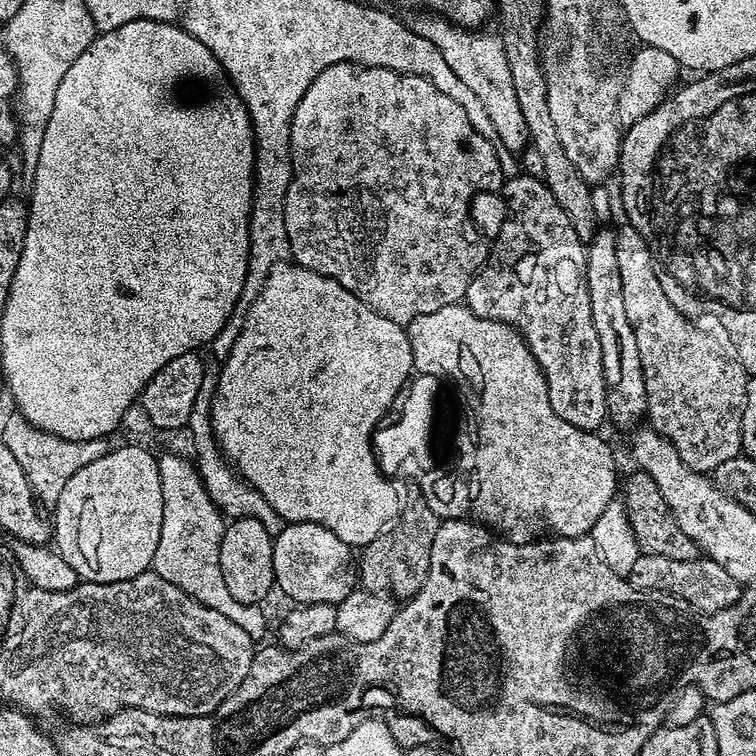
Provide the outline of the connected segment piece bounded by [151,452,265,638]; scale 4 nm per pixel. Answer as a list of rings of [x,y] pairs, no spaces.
[[[168,452],[162,456],[164,477],[164,536],[158,538],[158,550],[154,554],[151,571],[156,572],[166,582],[178,586],[190,598],[202,602],[218,614],[226,614],[230,622],[242,626],[242,630],[253,638],[264,632],[264,608],[259,604],[243,604],[226,590],[226,582],[220,569],[220,547],[224,533],[225,517],[210,502],[206,486],[196,473],[196,465],[187,455],[175,456]]]

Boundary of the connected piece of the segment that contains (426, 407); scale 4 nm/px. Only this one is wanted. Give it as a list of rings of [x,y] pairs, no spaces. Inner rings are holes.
[[[415,375],[391,404],[383,421],[373,436],[373,448],[380,472],[389,478],[396,476],[419,477],[429,473],[434,462],[432,458],[432,428],[438,394],[442,382],[434,375]]]

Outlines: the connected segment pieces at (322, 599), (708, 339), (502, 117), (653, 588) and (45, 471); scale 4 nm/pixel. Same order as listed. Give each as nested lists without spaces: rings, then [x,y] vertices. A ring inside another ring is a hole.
[[[287,523],[273,539],[272,575],[275,587],[296,604],[341,604],[356,590],[355,555],[336,534],[317,523]]]
[[[624,222],[616,232],[618,248],[618,270],[622,274],[622,299],[626,305],[626,318],[634,330],[638,341],[638,358],[642,358],[642,378],[646,382],[647,423],[660,436],[664,436],[678,450],[678,458],[686,462],[688,468],[696,472],[711,474],[722,462],[741,455],[742,449],[742,414],[746,406],[749,372],[744,369],[734,350],[732,336],[728,325],[716,316],[700,314],[697,320],[683,316],[681,309],[662,290],[660,273],[652,251],[638,234],[634,225]]]
[[[416,14],[410,20],[410,31],[434,42],[442,54],[442,58],[454,70],[454,75],[467,86],[482,102],[490,123],[498,138],[502,138],[502,146],[514,154],[520,154],[529,147],[526,118],[518,106],[518,94],[514,94],[514,78],[510,78],[510,62],[506,62],[506,50],[502,46],[499,35],[487,36],[484,30],[469,30],[452,23],[447,18],[436,14]]]
[[[642,554],[638,562],[629,570],[626,577],[636,588],[645,592],[665,592],[667,596],[677,596],[685,600],[691,608],[699,612],[717,612],[730,608],[740,601],[742,586],[718,562],[707,558],[695,560],[679,560],[678,558],[662,558],[658,554]]]
[[[12,414],[4,424],[2,439],[6,447],[14,453],[14,458],[22,466],[22,474],[26,474],[26,482],[30,482],[32,492],[41,505],[54,506],[58,502],[58,494],[62,494],[62,486],[82,470],[82,466],[90,466],[94,458],[102,458],[102,454],[110,451],[107,439],[98,440],[63,440],[44,430],[38,430],[29,424],[25,416]]]

